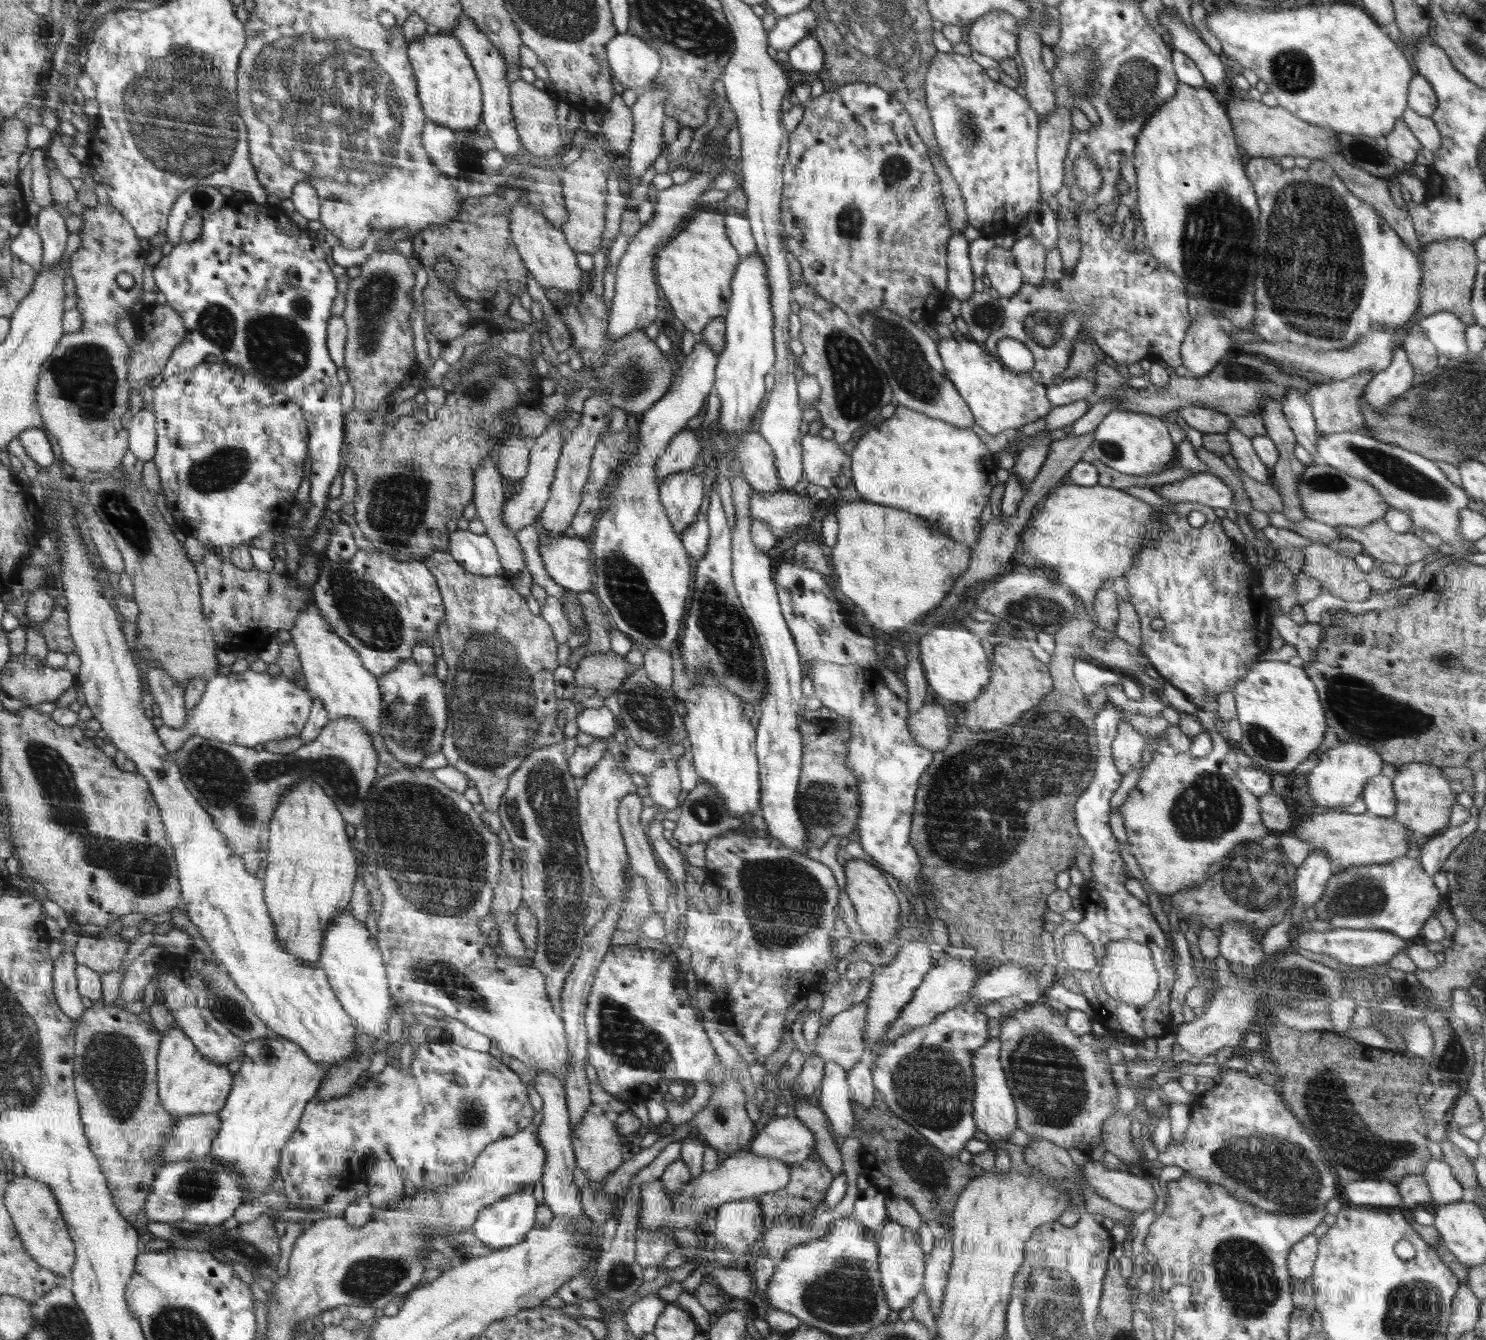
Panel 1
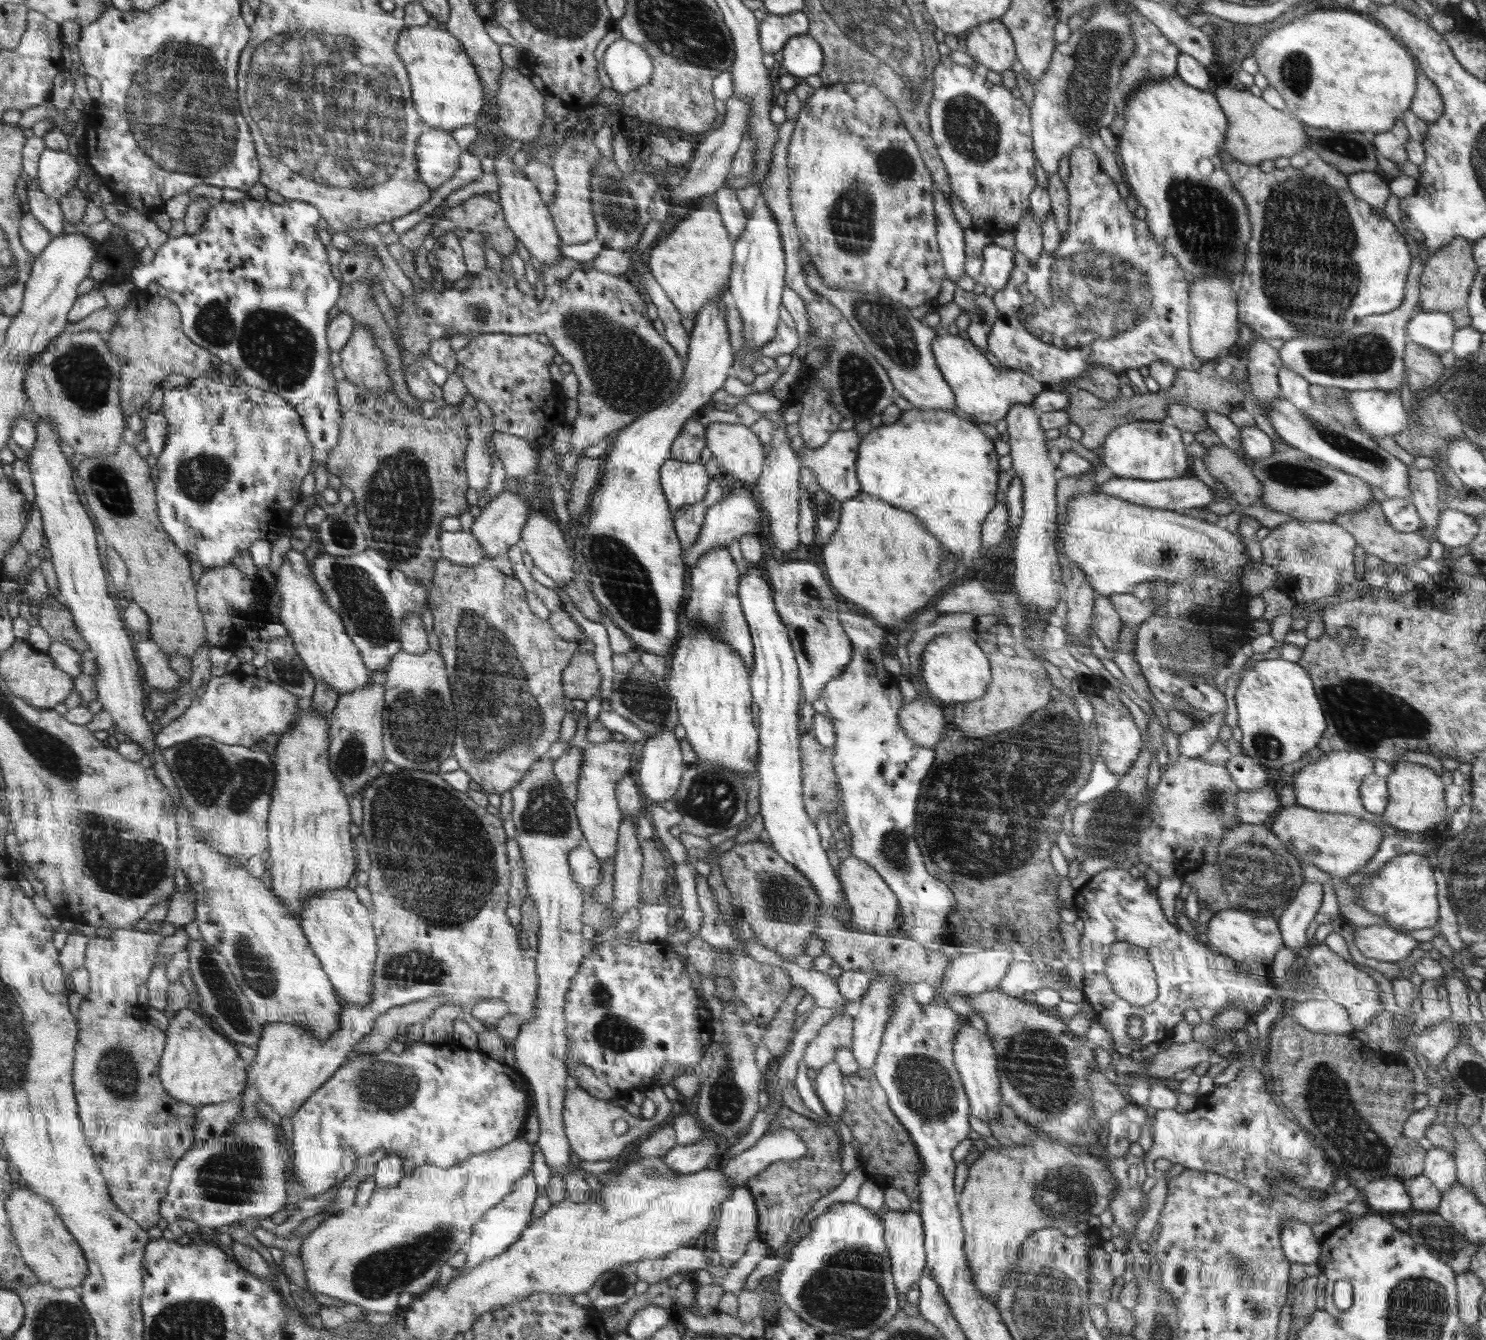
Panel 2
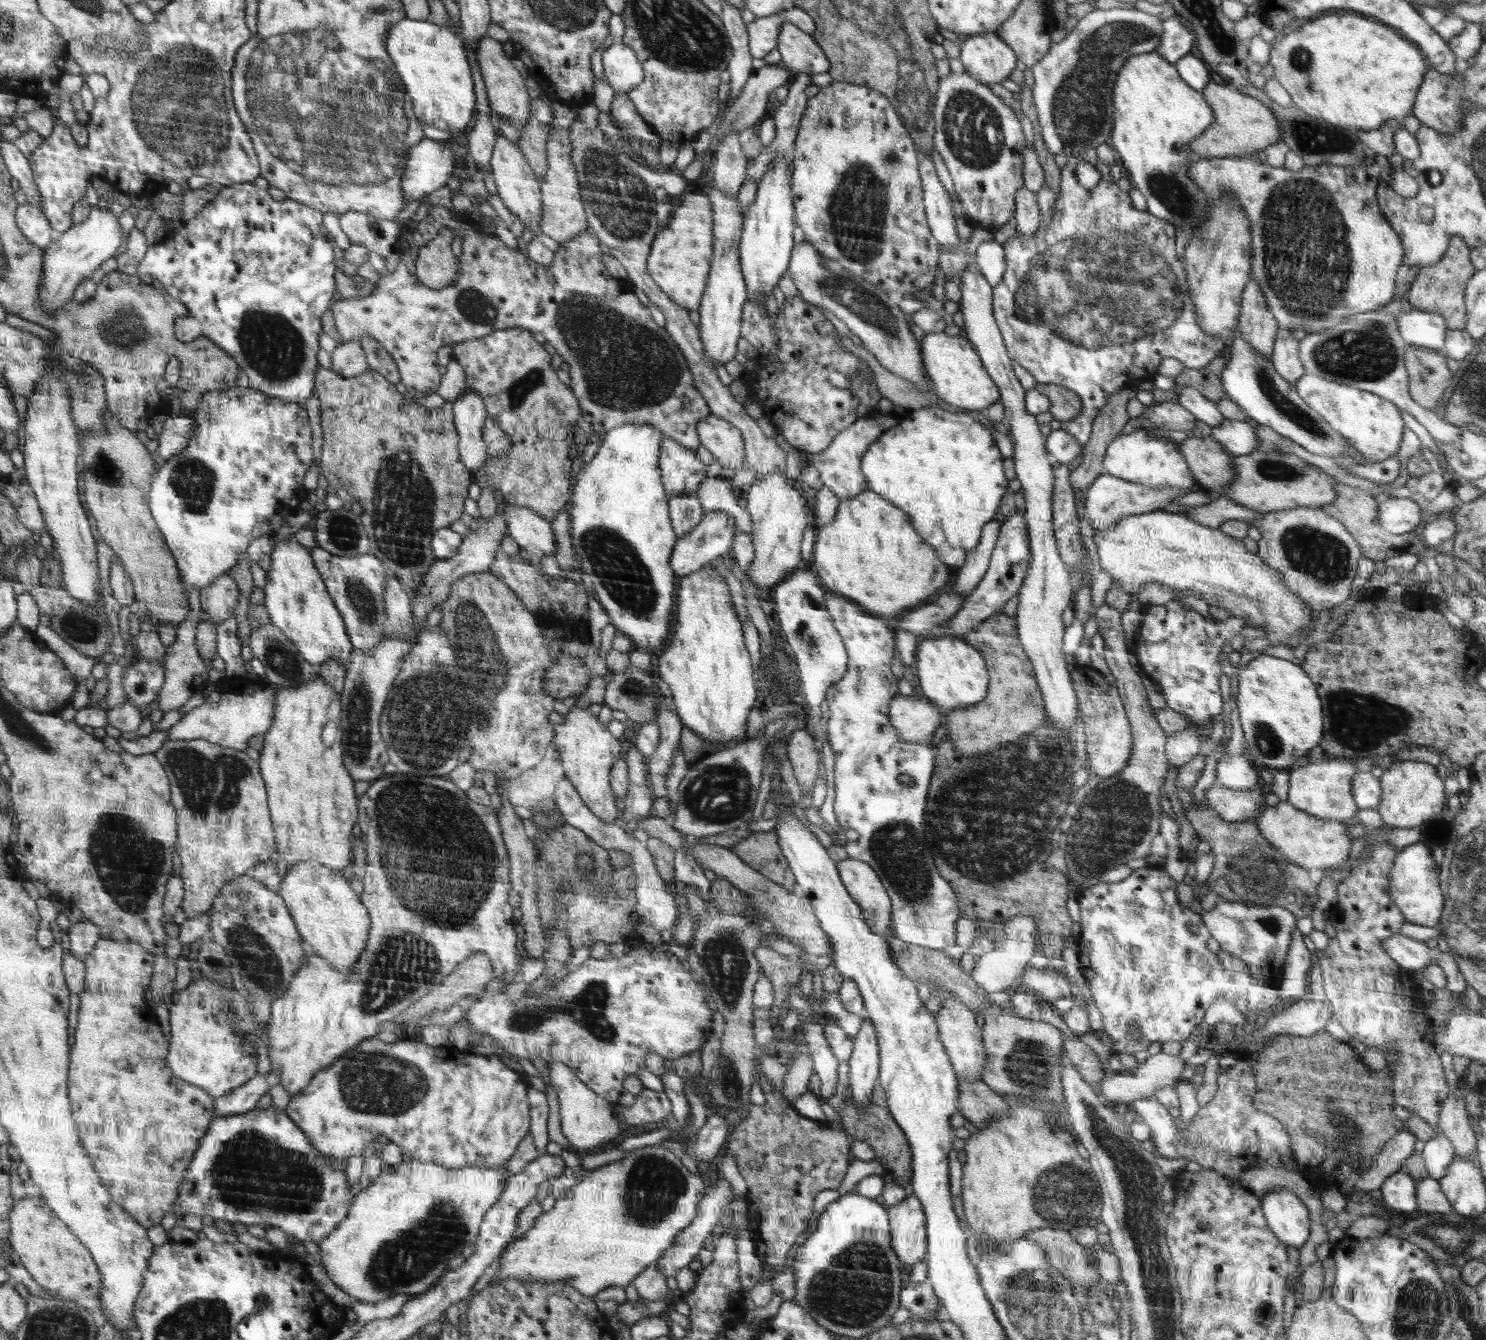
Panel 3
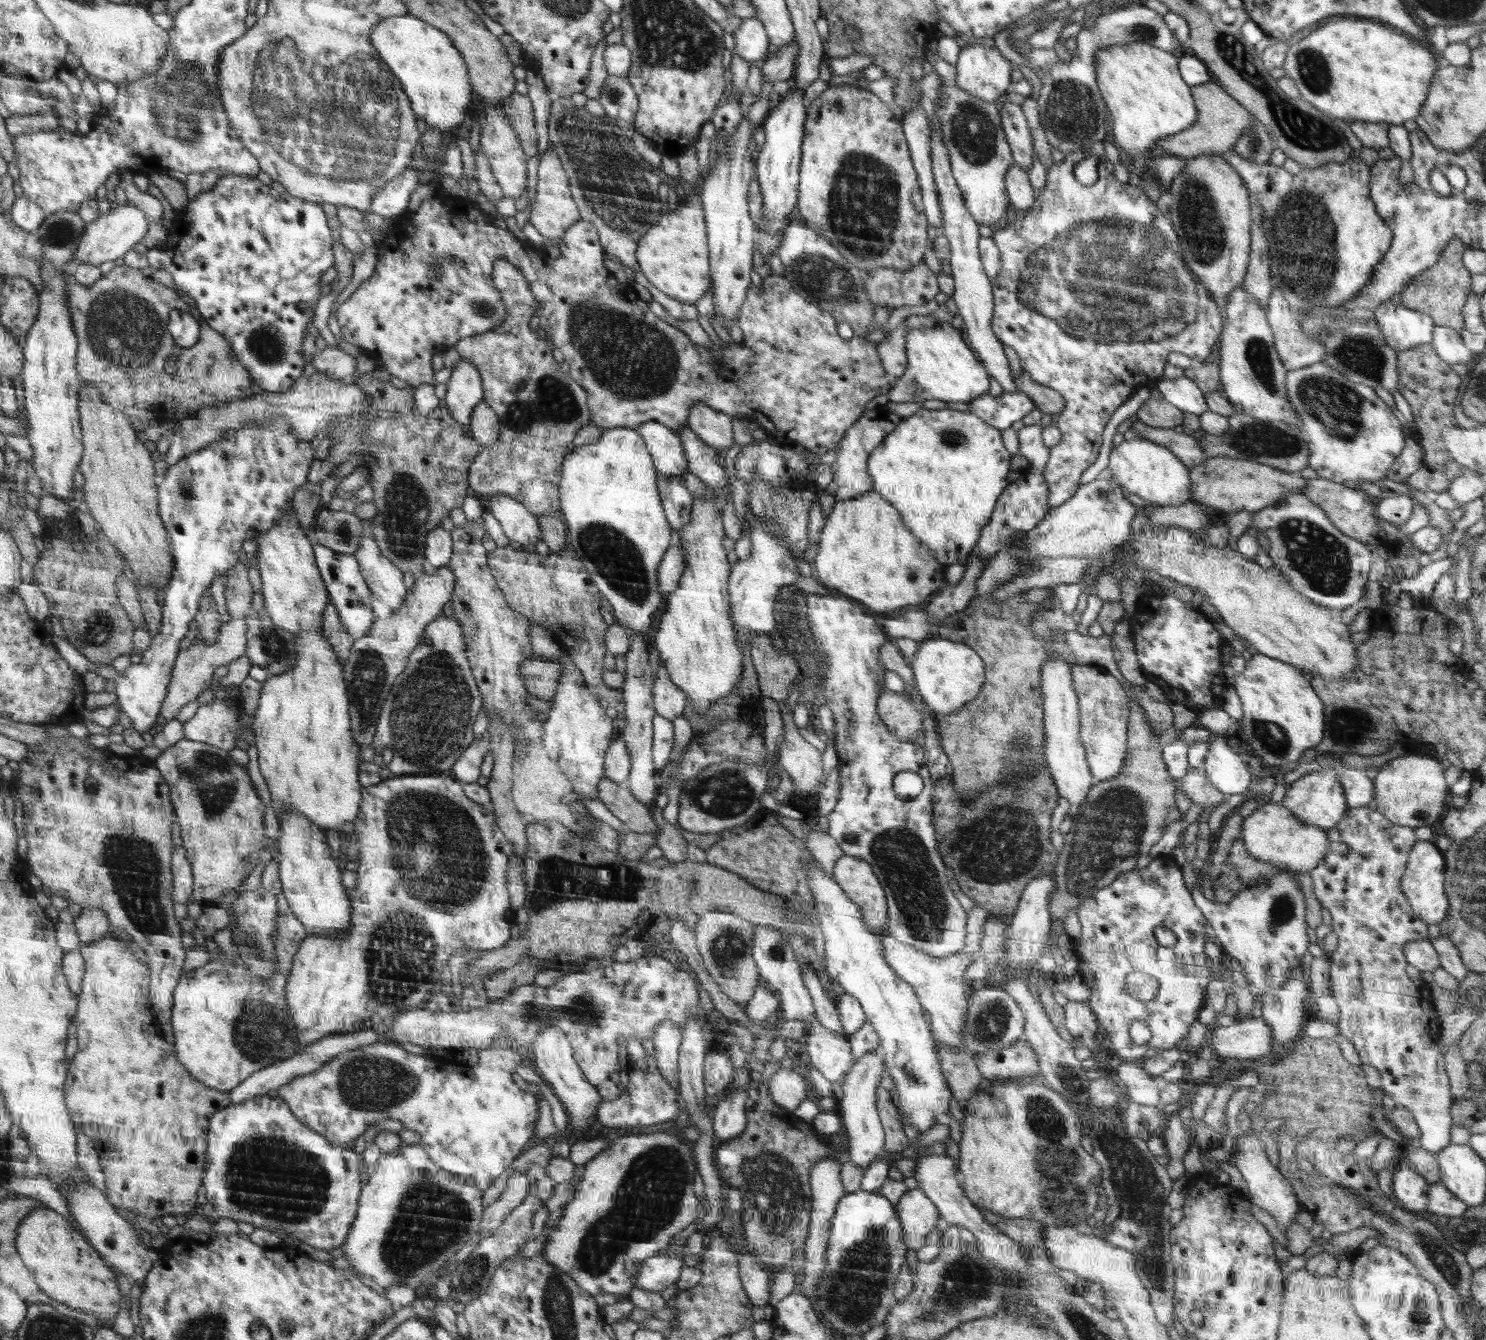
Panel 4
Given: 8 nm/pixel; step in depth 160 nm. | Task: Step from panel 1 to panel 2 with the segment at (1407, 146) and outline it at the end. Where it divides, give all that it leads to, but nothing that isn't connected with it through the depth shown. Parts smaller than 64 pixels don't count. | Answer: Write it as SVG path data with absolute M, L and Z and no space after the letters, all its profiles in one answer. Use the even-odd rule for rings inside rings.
M1398 118L1390 130L1376 133L1372 142L1382 156L1399 164L1407 160L1405 142L1408 139L1410 139L1409 130L1403 121Z

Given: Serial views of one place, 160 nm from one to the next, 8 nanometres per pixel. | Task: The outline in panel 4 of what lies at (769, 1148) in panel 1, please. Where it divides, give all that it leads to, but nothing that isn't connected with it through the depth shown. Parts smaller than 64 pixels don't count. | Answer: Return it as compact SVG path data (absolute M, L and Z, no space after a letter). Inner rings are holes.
M686 1245L676 1247L674 1251L670 1249L654 1258L644 1260L636 1275L634 1288L661 1293L670 1284L676 1284L685 1265L682 1261L682 1254L688 1253L685 1247Z

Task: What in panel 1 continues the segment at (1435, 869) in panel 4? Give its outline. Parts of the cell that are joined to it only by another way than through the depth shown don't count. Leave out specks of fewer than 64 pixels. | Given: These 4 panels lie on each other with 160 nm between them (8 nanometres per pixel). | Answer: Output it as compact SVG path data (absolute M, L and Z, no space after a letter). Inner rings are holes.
M1404 856L1393 861L1368 866L1349 866L1334 871L1328 879L1322 899L1316 902L1314 910L1318 920L1328 922L1333 928L1380 930L1404 939L1416 937L1423 930L1424 923L1432 917L1440 899L1433 877L1422 868L1420 861Z

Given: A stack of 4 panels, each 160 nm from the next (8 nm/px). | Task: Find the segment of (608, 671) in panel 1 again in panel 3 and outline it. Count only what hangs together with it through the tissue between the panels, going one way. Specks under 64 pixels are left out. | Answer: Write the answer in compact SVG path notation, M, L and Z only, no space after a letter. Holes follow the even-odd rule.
M568 652L562 654L560 662L545 674L544 685L547 693L560 700L585 693L594 672L590 662L585 665L582 662L578 657L570 657Z

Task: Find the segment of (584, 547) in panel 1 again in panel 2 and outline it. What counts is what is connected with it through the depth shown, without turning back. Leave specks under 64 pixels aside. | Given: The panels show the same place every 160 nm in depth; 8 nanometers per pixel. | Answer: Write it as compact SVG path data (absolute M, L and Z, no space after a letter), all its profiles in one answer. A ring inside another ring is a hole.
M543 512L528 513L522 527L521 540L534 565L566 586L574 576L574 558L568 552L562 532Z

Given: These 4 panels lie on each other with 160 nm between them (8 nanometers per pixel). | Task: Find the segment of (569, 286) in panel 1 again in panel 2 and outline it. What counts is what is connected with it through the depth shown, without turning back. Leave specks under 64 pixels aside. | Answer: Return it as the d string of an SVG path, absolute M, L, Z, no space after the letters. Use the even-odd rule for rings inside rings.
M502 150L494 157L495 175L498 177L498 196L500 196L500 205L504 208L505 221L508 223L510 230L516 235L517 240L528 249L529 254L535 260L541 263L545 262L548 266L558 262L560 250L560 233L557 230L556 223L548 214L548 208L544 204L541 194L535 184L526 176L523 168L516 167L512 163L510 156Z

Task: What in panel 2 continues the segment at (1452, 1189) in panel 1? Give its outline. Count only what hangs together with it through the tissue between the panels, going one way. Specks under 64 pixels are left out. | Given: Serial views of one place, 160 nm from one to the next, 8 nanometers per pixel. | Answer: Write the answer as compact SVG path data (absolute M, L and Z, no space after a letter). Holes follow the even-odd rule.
M1431 1148L1423 1160L1422 1175L1442 1194L1445 1190L1451 1189L1454 1183L1458 1183L1455 1157L1448 1151Z

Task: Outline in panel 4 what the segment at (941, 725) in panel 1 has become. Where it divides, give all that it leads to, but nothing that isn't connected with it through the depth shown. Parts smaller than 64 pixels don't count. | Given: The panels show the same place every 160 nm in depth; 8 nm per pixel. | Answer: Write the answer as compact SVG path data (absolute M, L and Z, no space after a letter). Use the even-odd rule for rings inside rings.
M890 691L882 694L876 711L895 736L903 741L917 740L912 734L922 730L922 718L904 694Z

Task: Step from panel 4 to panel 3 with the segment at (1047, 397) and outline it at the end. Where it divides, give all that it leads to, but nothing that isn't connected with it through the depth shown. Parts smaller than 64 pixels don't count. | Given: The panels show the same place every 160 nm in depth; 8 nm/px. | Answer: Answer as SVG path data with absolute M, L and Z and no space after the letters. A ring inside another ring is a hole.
M1036 383L1033 389L1050 399L1052 406L1050 406L1048 412L1056 421L1068 422L1068 420L1074 420L1082 411L1082 404L1078 395L1074 391L1068 390L1065 386Z

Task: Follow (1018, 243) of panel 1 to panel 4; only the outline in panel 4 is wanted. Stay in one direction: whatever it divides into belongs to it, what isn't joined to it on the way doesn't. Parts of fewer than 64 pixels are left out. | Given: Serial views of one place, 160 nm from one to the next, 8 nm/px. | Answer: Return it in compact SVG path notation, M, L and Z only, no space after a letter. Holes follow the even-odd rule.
M1012 163L1006 171L1005 187L1011 202L1011 209L1016 212L1017 216L1024 216L1032 208L1035 192L1029 176L1018 163Z

